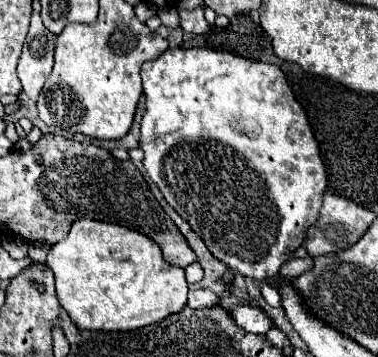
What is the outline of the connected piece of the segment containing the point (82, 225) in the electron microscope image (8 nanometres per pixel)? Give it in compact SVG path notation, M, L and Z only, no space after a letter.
M77 219L69 235L47 255L55 273L57 299L73 323L91 331L131 331L181 311L187 305L187 281L181 267L169 265L145 235L105 221Z

